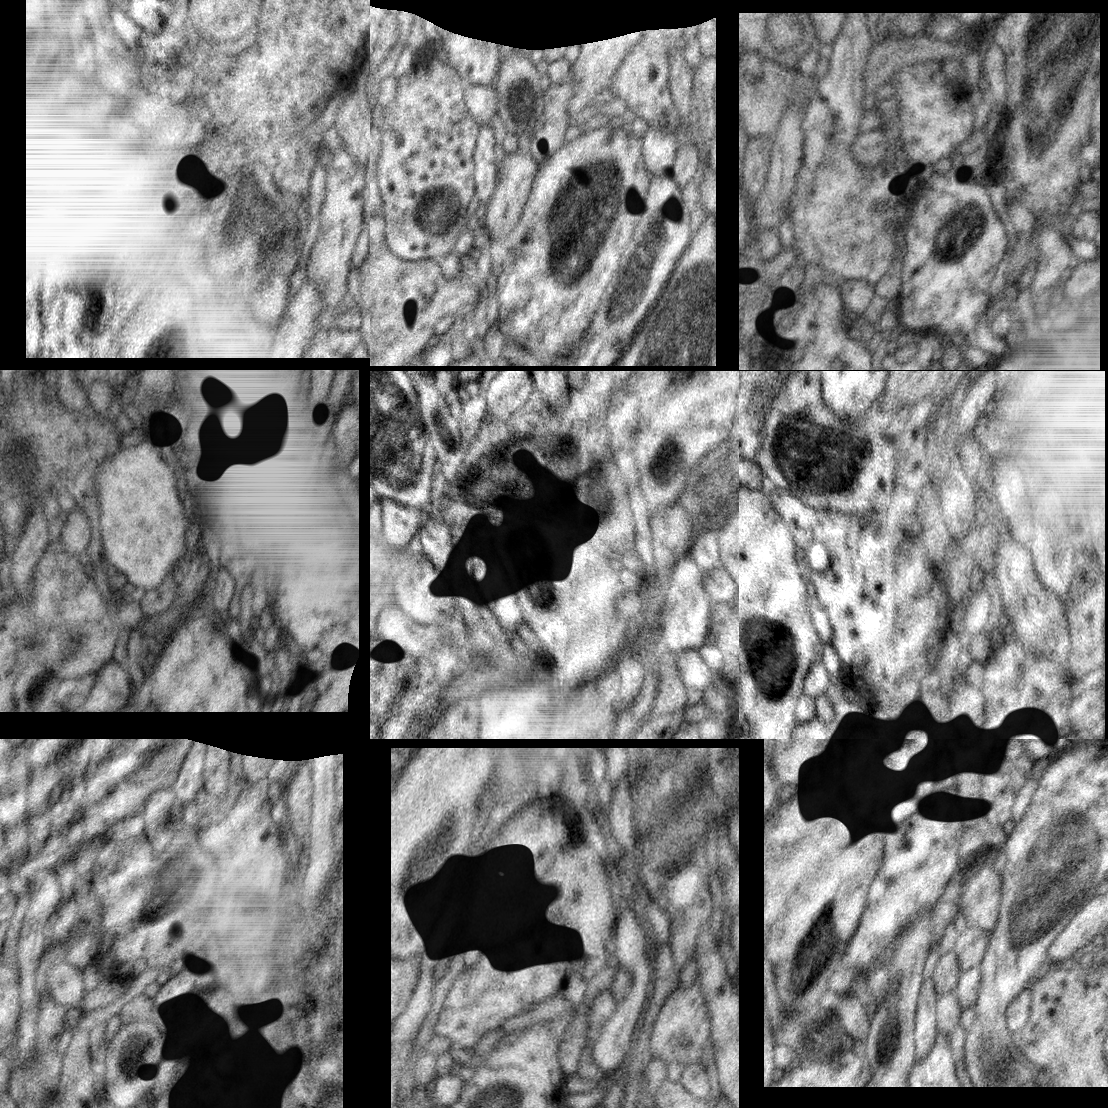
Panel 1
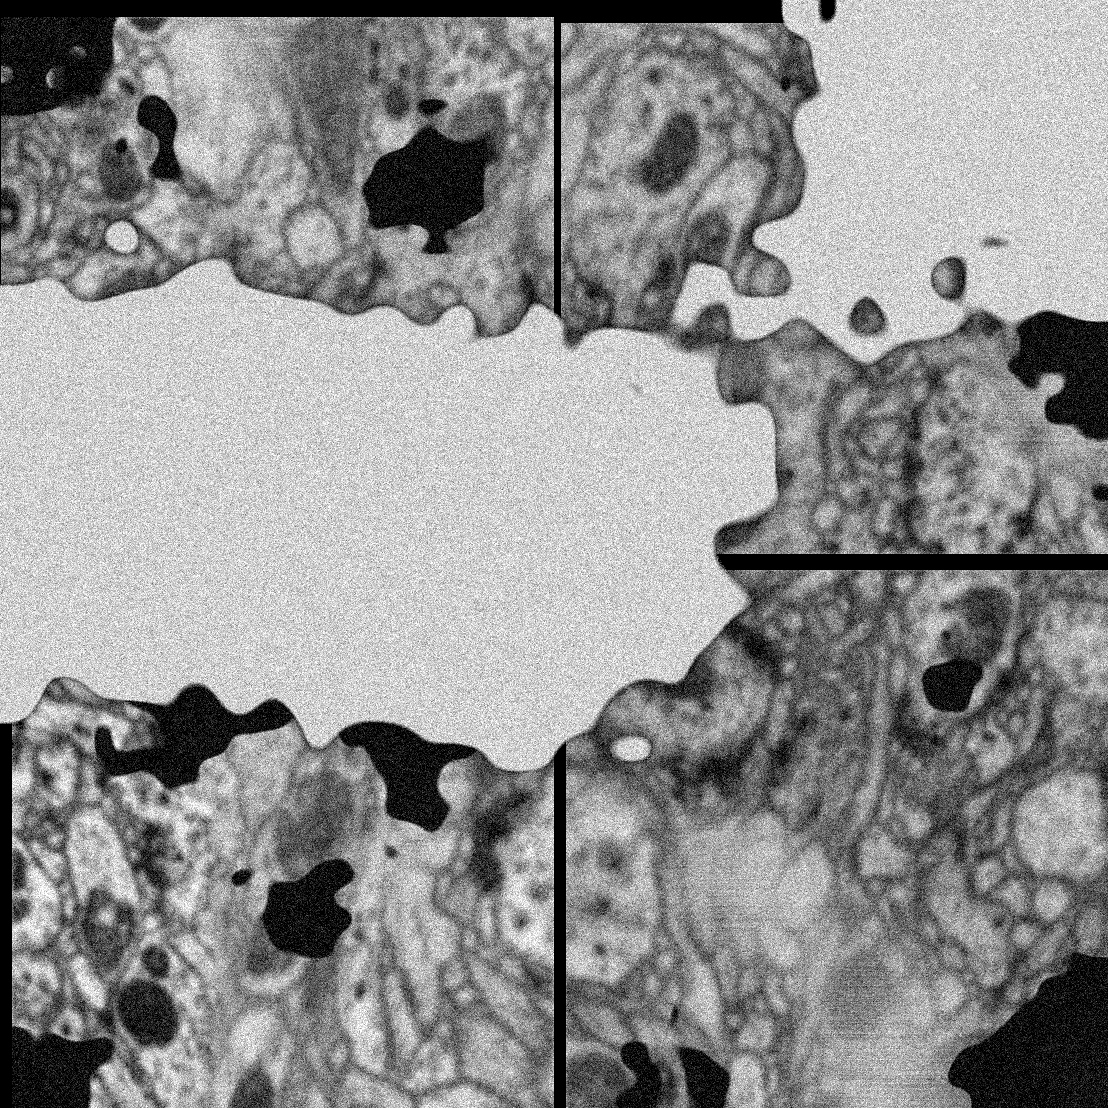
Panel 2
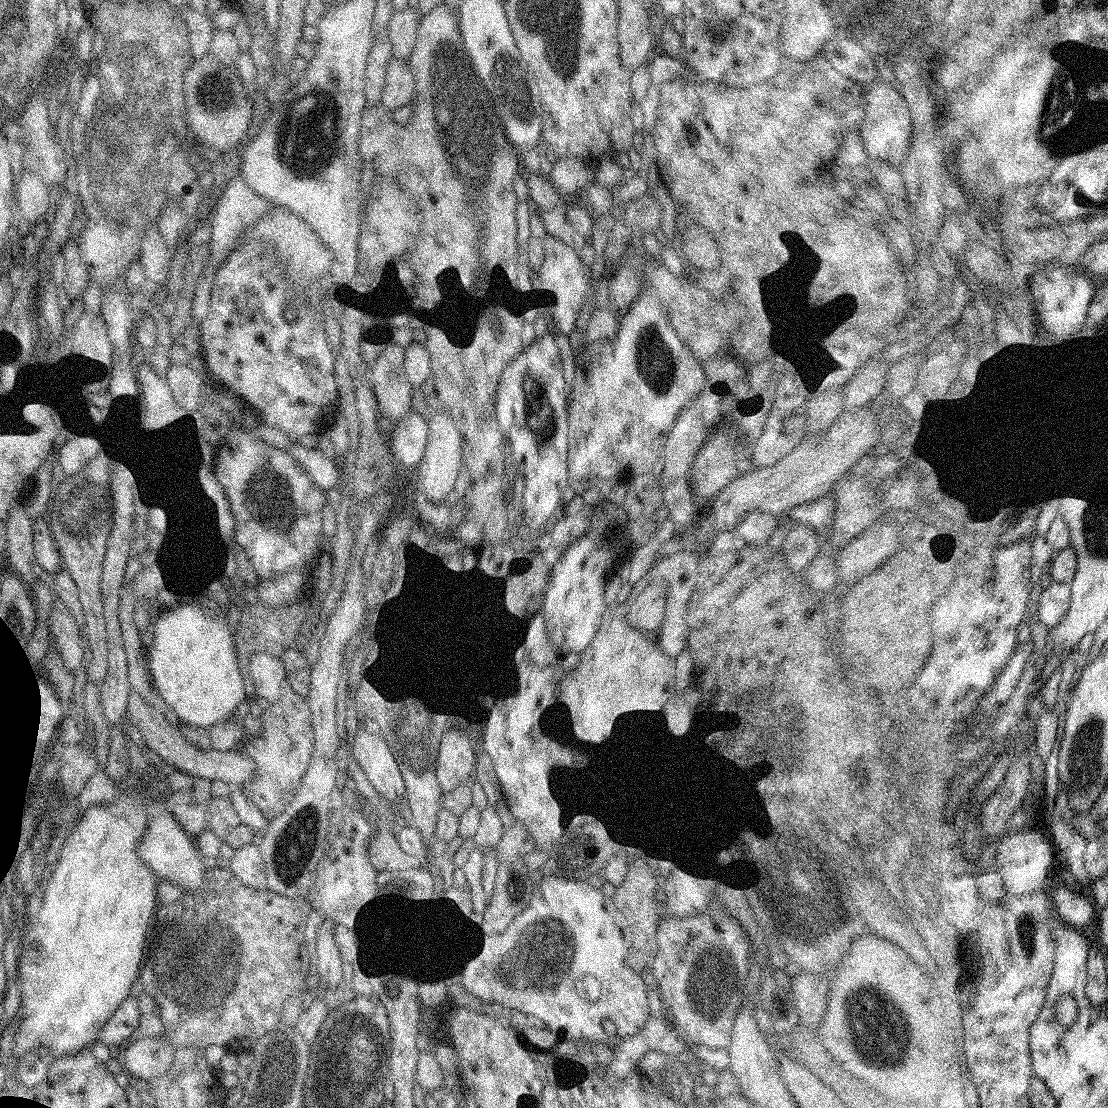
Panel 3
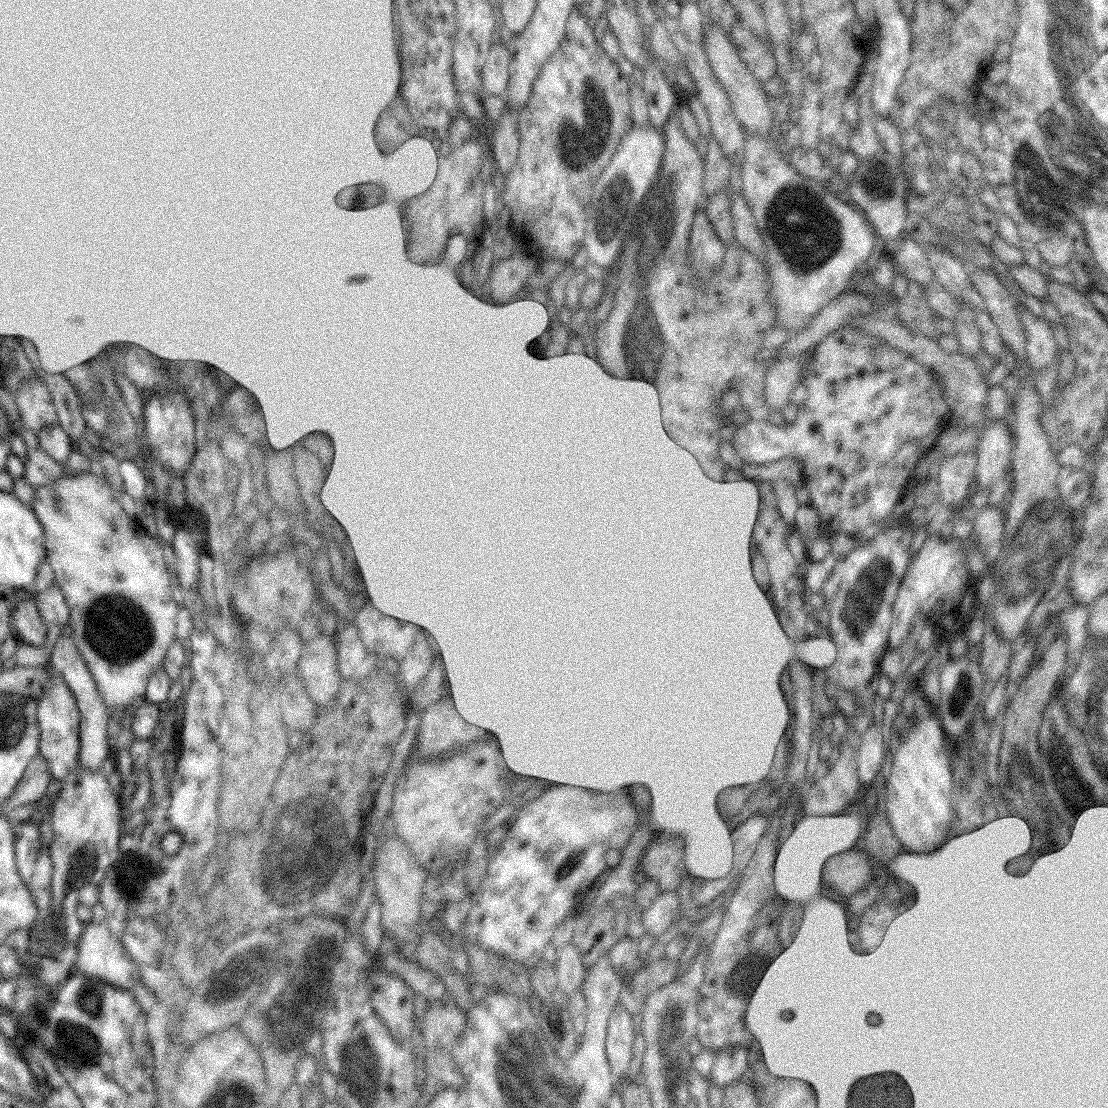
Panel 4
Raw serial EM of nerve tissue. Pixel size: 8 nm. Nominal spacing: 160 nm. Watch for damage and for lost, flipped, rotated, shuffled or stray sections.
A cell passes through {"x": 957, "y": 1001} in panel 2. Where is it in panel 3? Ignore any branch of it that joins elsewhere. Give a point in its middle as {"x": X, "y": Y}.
{"x": 245, "y": 865}

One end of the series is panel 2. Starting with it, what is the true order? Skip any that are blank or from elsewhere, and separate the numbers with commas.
2, 4, 3, 1

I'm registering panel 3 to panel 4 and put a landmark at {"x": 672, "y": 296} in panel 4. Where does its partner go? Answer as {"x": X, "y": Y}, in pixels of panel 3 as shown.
{"x": 445, "y": 174}

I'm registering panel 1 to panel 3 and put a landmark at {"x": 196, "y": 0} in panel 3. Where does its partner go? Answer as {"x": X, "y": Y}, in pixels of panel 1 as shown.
{"x": 164, "y": 984}

